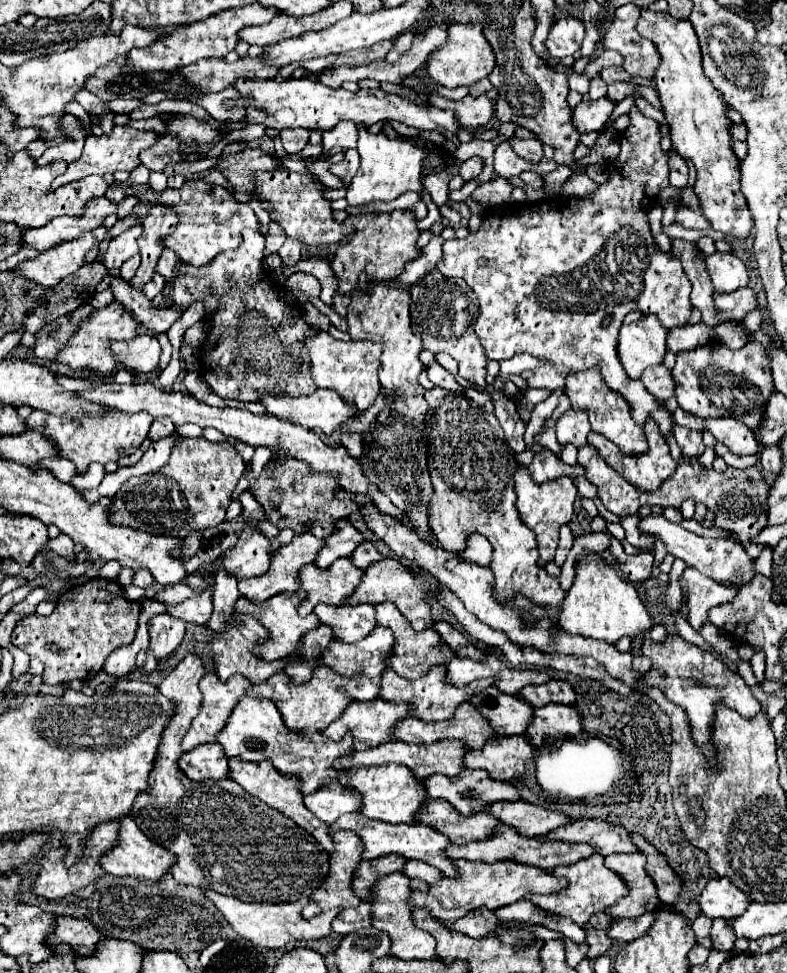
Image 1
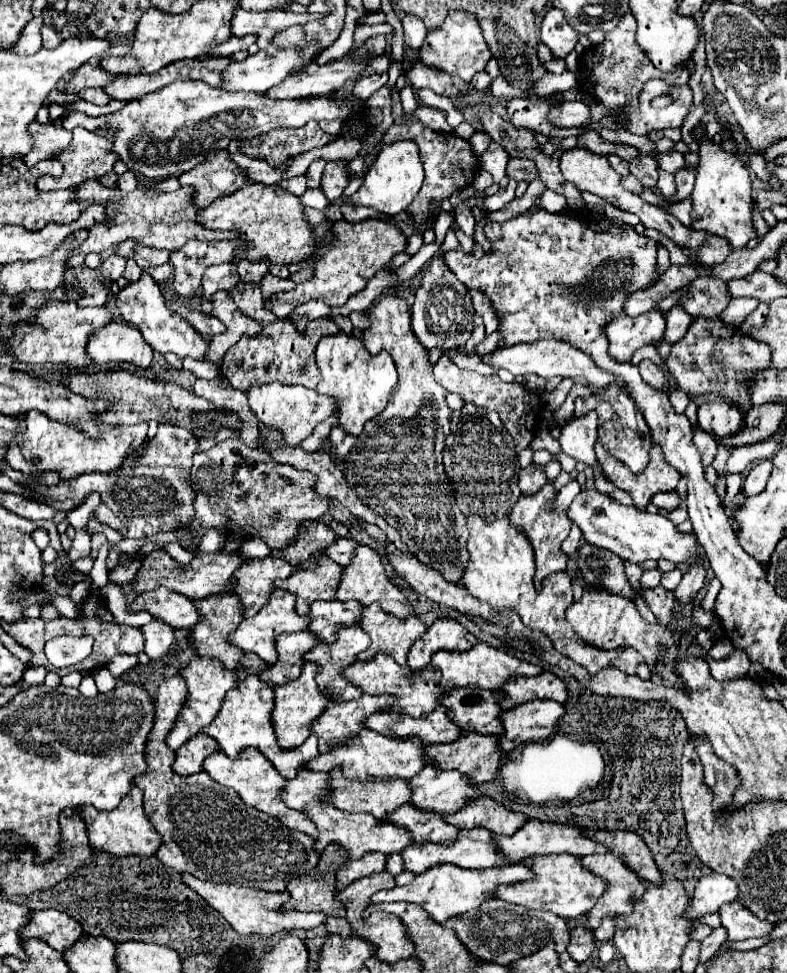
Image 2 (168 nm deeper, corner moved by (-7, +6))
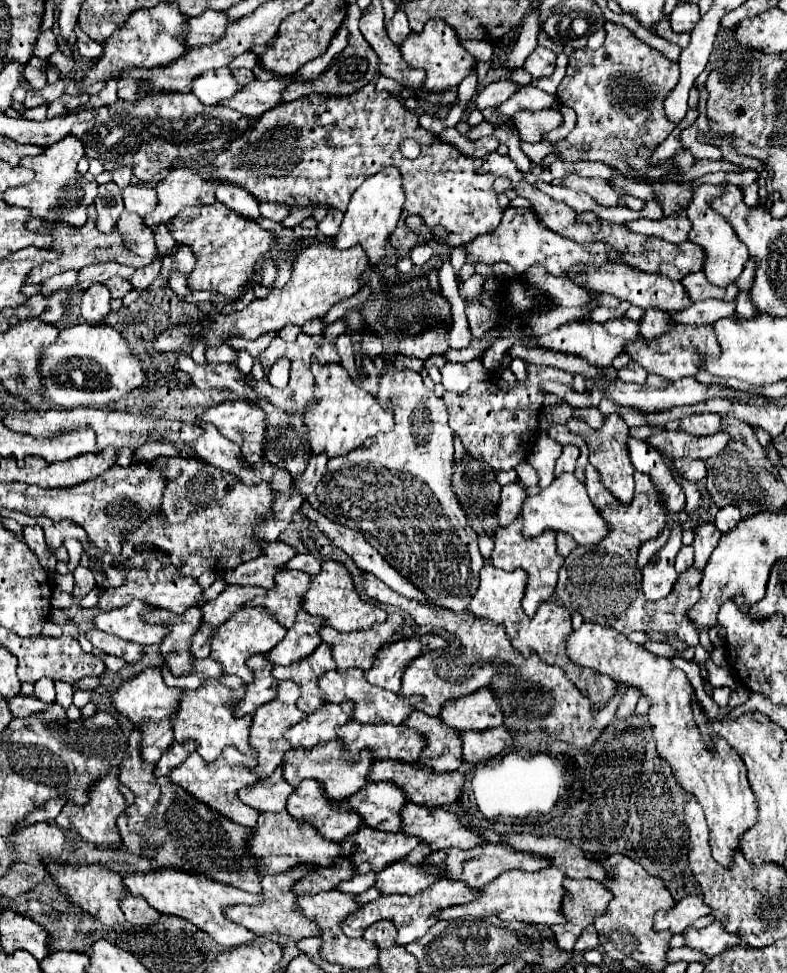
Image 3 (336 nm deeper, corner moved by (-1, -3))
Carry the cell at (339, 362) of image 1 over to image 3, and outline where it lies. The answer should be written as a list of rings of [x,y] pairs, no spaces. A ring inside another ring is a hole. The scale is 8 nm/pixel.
[[[311,363],[311,371],[315,377],[315,397],[317,403],[305,411],[303,421],[307,425],[307,435],[309,435],[309,445],[313,453],[321,453],[327,451],[329,457],[339,457],[345,455],[349,451],[353,451],[355,447],[359,447],[367,437],[379,433],[379,431],[387,431],[393,429],[393,411],[389,409],[391,403],[387,401],[387,407],[383,407],[383,403],[363,391],[353,379],[351,375],[345,371],[345,367],[341,363]]]

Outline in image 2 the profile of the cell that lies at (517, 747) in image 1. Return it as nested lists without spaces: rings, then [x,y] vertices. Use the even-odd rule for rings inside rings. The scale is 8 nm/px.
[[[469,732],[449,744],[431,744],[425,748],[433,756],[433,766],[439,770],[459,770],[473,784],[483,784],[495,778],[505,752],[497,748],[497,738]]]

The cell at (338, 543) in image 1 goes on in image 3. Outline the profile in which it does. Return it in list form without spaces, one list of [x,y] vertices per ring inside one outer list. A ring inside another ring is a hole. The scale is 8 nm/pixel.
[[[261,541],[263,555],[241,563],[225,575],[229,585],[259,585],[265,589],[275,587],[275,575],[285,569],[287,561],[297,555],[297,549],[283,541]]]

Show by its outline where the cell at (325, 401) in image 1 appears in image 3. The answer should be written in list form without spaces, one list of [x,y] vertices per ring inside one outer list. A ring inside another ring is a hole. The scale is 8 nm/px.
[[[225,401],[207,409],[201,419],[211,421],[225,437],[237,441],[247,463],[257,465],[263,461],[267,415],[261,407],[247,401]]]

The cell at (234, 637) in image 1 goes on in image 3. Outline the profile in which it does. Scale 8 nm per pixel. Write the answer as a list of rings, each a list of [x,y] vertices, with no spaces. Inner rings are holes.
[[[199,607],[187,609],[187,613],[173,615],[167,609],[157,609],[147,617],[151,623],[167,623],[171,627],[171,633],[161,643],[161,653],[169,665],[169,671],[177,677],[191,675],[193,673],[193,661],[191,655],[191,639],[199,631],[203,613]]]

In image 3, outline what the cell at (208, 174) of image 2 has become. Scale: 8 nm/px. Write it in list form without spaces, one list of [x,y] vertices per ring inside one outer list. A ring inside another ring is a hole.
[[[175,169],[171,171],[159,185],[157,185],[157,207],[153,213],[149,213],[145,217],[145,225],[149,227],[155,227],[159,223],[169,223],[179,211],[183,211],[185,207],[191,207],[195,203],[201,203],[201,205],[213,205],[217,199],[215,199],[215,181],[207,181],[207,179],[201,179],[197,171],[193,169]]]

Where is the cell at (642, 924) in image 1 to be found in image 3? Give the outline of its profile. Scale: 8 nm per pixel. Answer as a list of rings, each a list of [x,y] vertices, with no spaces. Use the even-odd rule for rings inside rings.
[[[589,925],[575,943],[575,953],[587,951],[587,949],[599,949],[599,933],[597,933],[595,925]]]

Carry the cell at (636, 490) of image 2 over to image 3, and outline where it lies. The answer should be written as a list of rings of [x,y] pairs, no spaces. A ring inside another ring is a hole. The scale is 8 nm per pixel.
[[[593,465],[585,467],[585,477],[587,493],[591,485],[601,495],[591,497],[591,501],[595,501],[595,505],[601,509],[603,517],[607,517],[607,523],[611,525],[611,537],[607,537],[605,541],[611,549],[603,549],[603,545],[597,545],[597,549],[605,551],[607,555],[587,555],[587,549],[575,549],[573,553],[569,553],[569,557],[563,561],[561,579],[555,589],[557,597],[569,611],[579,611],[585,621],[601,621],[603,625],[613,625],[615,629],[619,629],[619,633],[625,635],[633,631],[657,631],[667,637],[667,633],[673,631],[675,639],[681,639],[687,647],[695,647],[699,643],[699,633],[689,621],[687,611],[699,601],[701,573],[685,571],[683,575],[679,575],[673,591],[665,599],[647,601],[641,591],[639,571],[635,571],[639,547],[645,541],[657,537],[659,531],[665,527],[667,509],[663,495],[655,489],[651,477],[635,471],[635,497],[629,505],[623,505],[603,487],[601,475],[599,471],[595,471]]]

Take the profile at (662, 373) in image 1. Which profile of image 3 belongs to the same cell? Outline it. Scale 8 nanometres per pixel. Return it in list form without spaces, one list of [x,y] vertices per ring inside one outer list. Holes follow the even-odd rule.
[[[629,363],[627,367],[619,369],[619,379],[643,385],[643,383],[647,381],[647,371],[645,371],[645,369],[643,369],[639,363]]]

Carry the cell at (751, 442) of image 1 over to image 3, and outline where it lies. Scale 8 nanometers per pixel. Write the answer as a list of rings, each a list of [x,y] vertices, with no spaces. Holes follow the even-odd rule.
[[[715,413],[689,415],[681,419],[681,429],[691,435],[715,435],[721,431],[721,417]]]

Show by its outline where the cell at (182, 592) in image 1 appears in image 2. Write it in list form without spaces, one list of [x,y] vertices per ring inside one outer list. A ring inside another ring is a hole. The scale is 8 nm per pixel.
[[[163,586],[145,592],[131,602],[131,612],[141,612],[141,610],[149,612],[153,618],[169,624],[175,630],[193,628],[193,624],[201,620],[201,614],[193,608],[193,600],[177,592],[169,592]]]

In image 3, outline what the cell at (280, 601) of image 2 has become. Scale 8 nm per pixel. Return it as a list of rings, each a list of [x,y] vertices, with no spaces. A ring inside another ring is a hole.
[[[245,607],[235,617],[231,617],[231,621],[227,621],[227,625],[223,625],[223,629],[219,629],[219,633],[213,637],[211,657],[223,663],[225,673],[237,675],[249,685],[253,681],[253,675],[247,667],[247,659],[255,653],[269,653],[285,637],[285,633],[287,629],[277,621],[277,617],[269,609]]]

